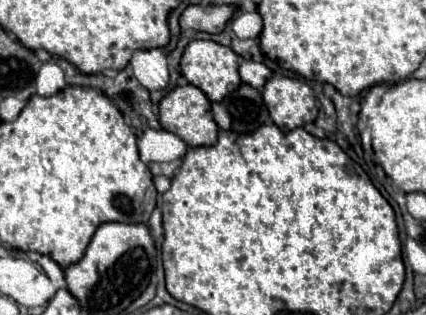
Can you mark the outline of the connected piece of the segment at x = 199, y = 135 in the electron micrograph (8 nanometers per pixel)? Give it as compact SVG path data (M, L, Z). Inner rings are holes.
M192 84L176 86L160 100L158 108L160 108L160 126L180 136L188 146L210 146L214 144L214 140L218 140L218 126L210 112L210 100L200 88Z

